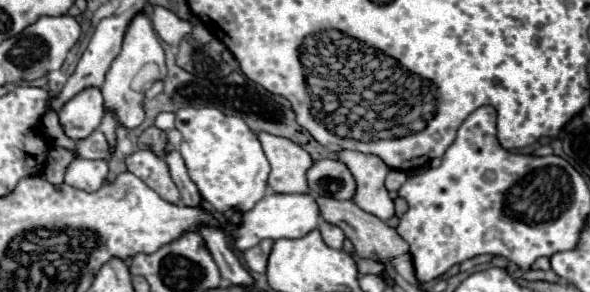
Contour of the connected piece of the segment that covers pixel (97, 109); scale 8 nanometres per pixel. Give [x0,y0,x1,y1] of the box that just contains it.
[58,88,104,140]

